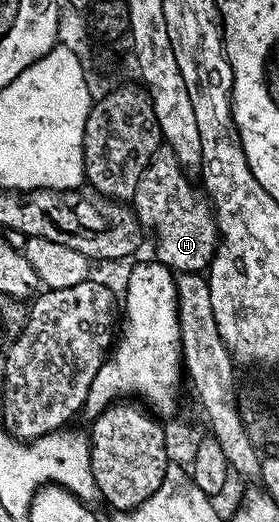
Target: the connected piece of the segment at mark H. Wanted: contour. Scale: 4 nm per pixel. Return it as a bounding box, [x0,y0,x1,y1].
[133,146,219,274]

